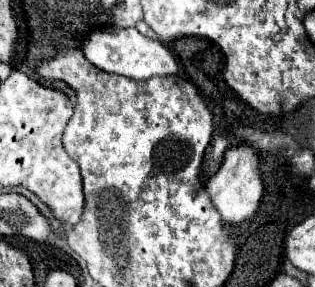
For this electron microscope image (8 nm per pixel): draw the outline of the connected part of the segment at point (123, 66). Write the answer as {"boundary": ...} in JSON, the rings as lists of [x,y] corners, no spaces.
{"boundary":[[[134,27],[94,29],[88,34],[88,39],[87,36],[85,37],[81,48],[84,49],[86,59],[106,73],[118,73],[118,75],[126,75],[132,79],[148,79],[148,77],[156,77],[156,75],[176,75],[178,73],[178,61],[176,61],[172,49],[162,41],[154,41],[154,39],[142,35]]]}

